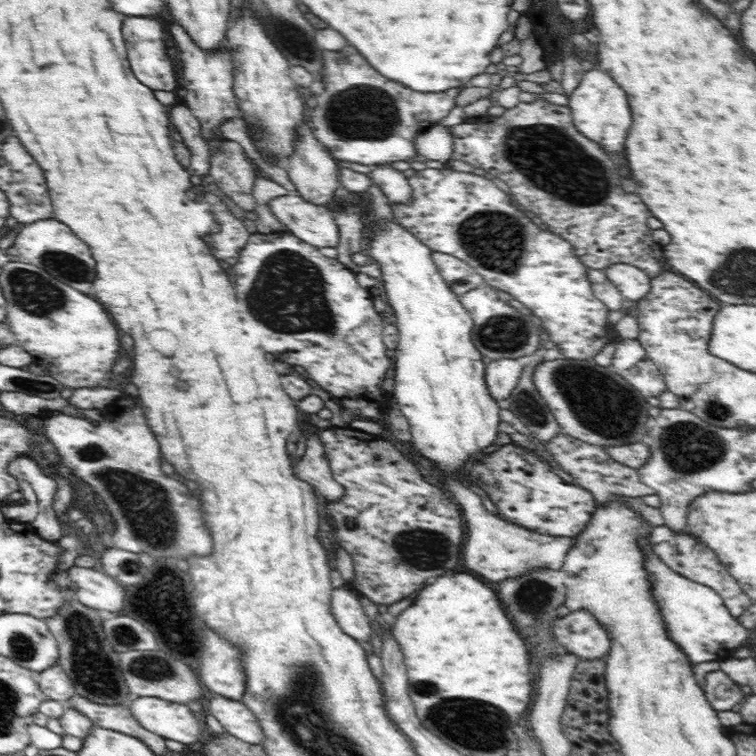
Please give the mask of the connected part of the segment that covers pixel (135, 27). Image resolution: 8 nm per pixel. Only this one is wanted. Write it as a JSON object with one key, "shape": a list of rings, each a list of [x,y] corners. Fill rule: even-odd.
{"shape":[[[125,16],[122,19],[122,34],[128,46],[128,58],[130,66],[136,74],[136,78],[146,84],[152,90],[176,91],[176,72],[164,43],[164,30],[162,24],[153,17],[142,18],[142,16]]]}

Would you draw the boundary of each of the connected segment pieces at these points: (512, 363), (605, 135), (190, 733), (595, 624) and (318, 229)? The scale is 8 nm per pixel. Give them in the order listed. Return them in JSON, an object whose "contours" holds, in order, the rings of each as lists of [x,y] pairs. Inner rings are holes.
{"contours":[[[[498,359],[485,365],[485,379],[488,391],[498,400],[507,399],[518,384],[522,364],[517,359]]],[[[594,68],[582,75],[581,83],[569,94],[569,107],[575,127],[588,139],[602,145],[608,152],[624,150],[624,140],[632,124],[626,92],[602,70]]],[[[152,696],[133,697],[128,710],[150,732],[182,744],[194,744],[202,736],[202,726],[188,705],[166,702]]],[[[588,609],[570,611],[556,620],[558,642],[580,659],[602,659],[611,652],[611,639],[598,617]]],[[[292,193],[270,200],[269,209],[287,232],[303,242],[318,248],[334,248],[338,244],[340,234],[335,215],[325,205],[311,203]]]]}

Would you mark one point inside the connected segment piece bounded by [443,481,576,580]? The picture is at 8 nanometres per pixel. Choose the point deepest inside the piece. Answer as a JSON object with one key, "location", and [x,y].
{"location":[494,549]}

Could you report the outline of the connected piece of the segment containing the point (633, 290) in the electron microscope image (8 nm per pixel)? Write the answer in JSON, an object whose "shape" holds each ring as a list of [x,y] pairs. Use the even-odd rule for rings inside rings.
{"shape":[[[616,263],[603,271],[626,301],[636,304],[650,292],[651,278],[633,265]]]}

